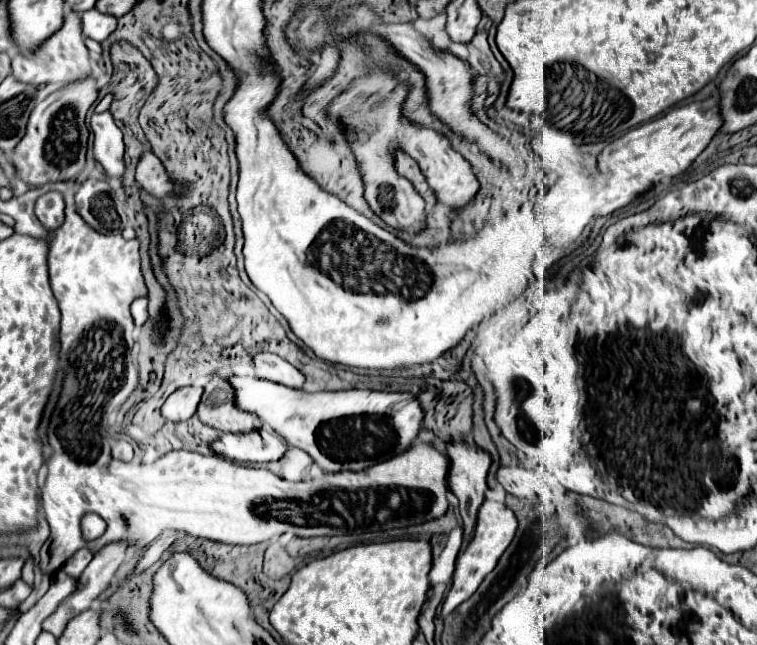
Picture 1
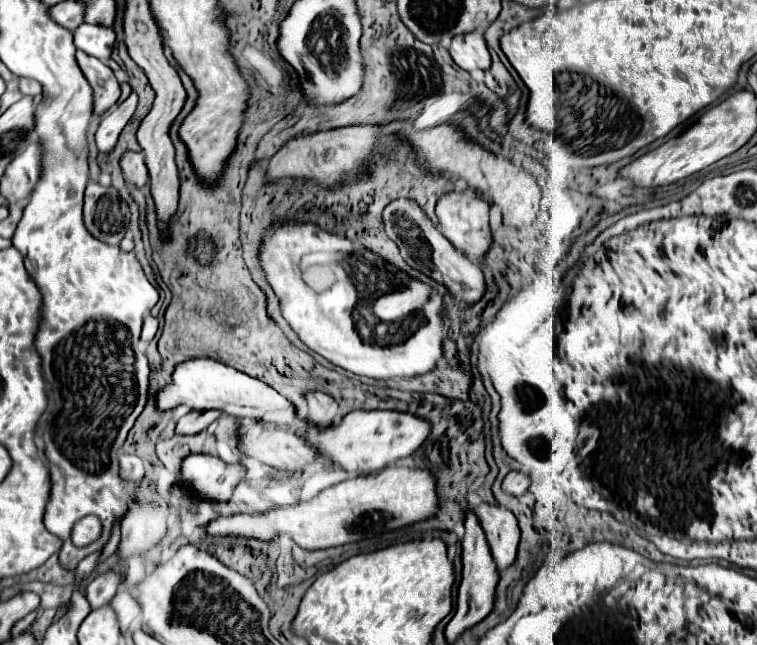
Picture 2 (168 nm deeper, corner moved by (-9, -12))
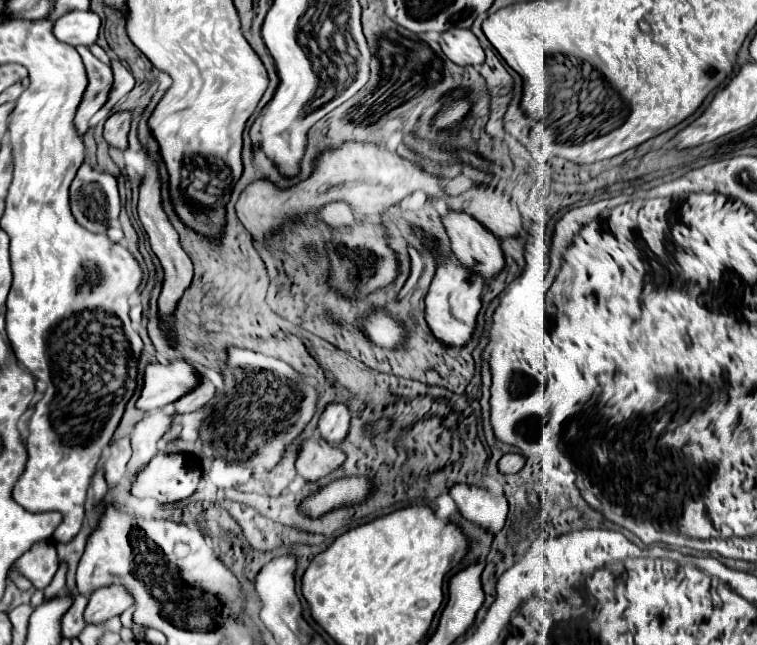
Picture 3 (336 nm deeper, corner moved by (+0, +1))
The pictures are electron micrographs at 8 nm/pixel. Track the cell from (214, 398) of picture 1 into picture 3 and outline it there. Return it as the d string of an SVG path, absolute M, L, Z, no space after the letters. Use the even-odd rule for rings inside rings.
M307 441L297 457L297 473L305 481L315 483L339 469L345 463L345 459L345 453L337 447L331 447L327 441Z

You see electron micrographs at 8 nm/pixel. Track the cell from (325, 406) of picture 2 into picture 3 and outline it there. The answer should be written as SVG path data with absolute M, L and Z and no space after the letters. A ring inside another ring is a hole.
M331 403L319 419L319 431L327 443L343 443L349 433L351 415L341 403Z

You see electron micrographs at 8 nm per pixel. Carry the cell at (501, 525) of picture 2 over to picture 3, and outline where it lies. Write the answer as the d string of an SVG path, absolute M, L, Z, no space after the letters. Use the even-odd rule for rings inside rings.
M465 483L453 485L449 489L449 495L457 503L461 515L465 519L481 525L483 529L497 533L505 525L505 517L509 511L505 495L493 497L483 487L465 485Z

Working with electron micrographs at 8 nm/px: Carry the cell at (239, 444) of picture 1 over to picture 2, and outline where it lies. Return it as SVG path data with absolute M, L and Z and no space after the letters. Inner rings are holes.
M190 454L182 462L180 482L194 488L204 498L212 498L214 502L230 500L238 484L244 480L246 468L242 462L226 464L218 456L210 454Z

